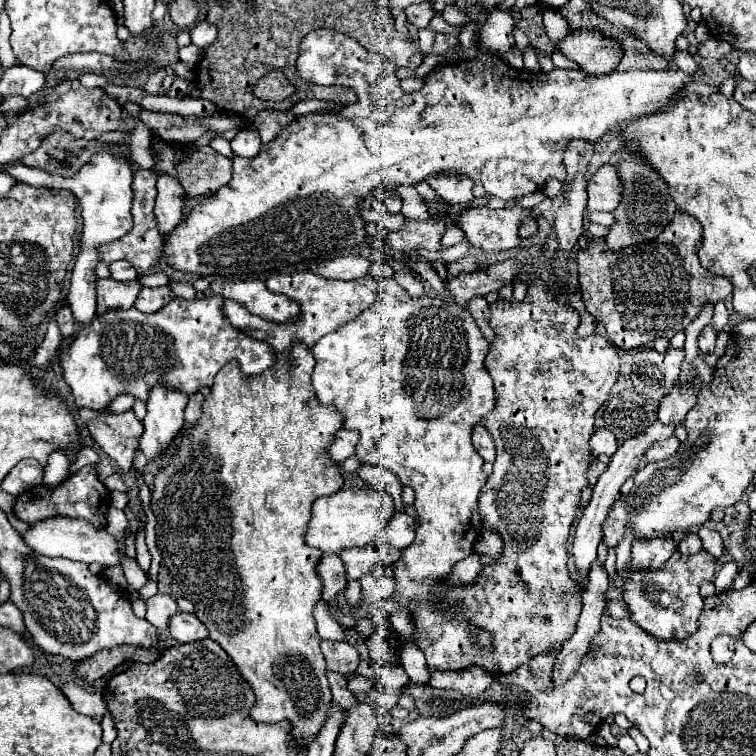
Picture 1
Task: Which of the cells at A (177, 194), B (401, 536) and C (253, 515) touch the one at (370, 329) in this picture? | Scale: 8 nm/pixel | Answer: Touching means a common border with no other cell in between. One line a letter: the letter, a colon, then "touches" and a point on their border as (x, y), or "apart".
A: apart
B: touches (411, 542)
C: touches (317, 397)

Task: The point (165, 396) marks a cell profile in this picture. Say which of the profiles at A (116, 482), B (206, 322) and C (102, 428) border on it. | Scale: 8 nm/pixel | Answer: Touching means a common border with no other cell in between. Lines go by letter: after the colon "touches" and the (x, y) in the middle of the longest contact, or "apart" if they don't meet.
A: apart
B: touches (167, 387)
C: touches (141, 434)

